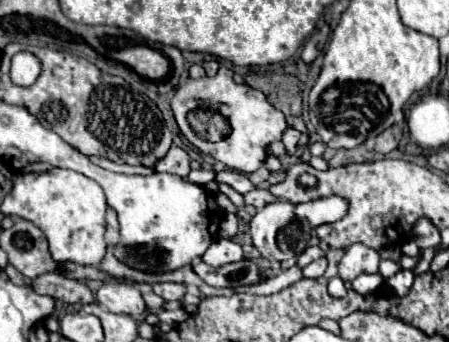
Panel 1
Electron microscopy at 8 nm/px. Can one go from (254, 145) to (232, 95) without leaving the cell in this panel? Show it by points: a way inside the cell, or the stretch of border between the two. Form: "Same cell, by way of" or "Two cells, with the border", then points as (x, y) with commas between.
Same cell, by way of (249, 118)

